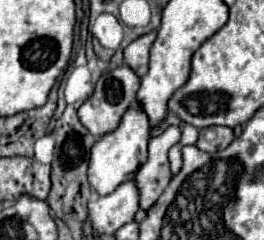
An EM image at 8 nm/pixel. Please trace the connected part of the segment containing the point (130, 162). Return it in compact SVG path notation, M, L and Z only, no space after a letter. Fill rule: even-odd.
M132 103L126 113L122 115L118 127L110 133L104 133L92 147L90 165L88 165L88 179L90 185L100 193L112 193L120 183L134 179L136 171L148 159L148 141L150 141L150 123L148 115L144 113L140 103Z

